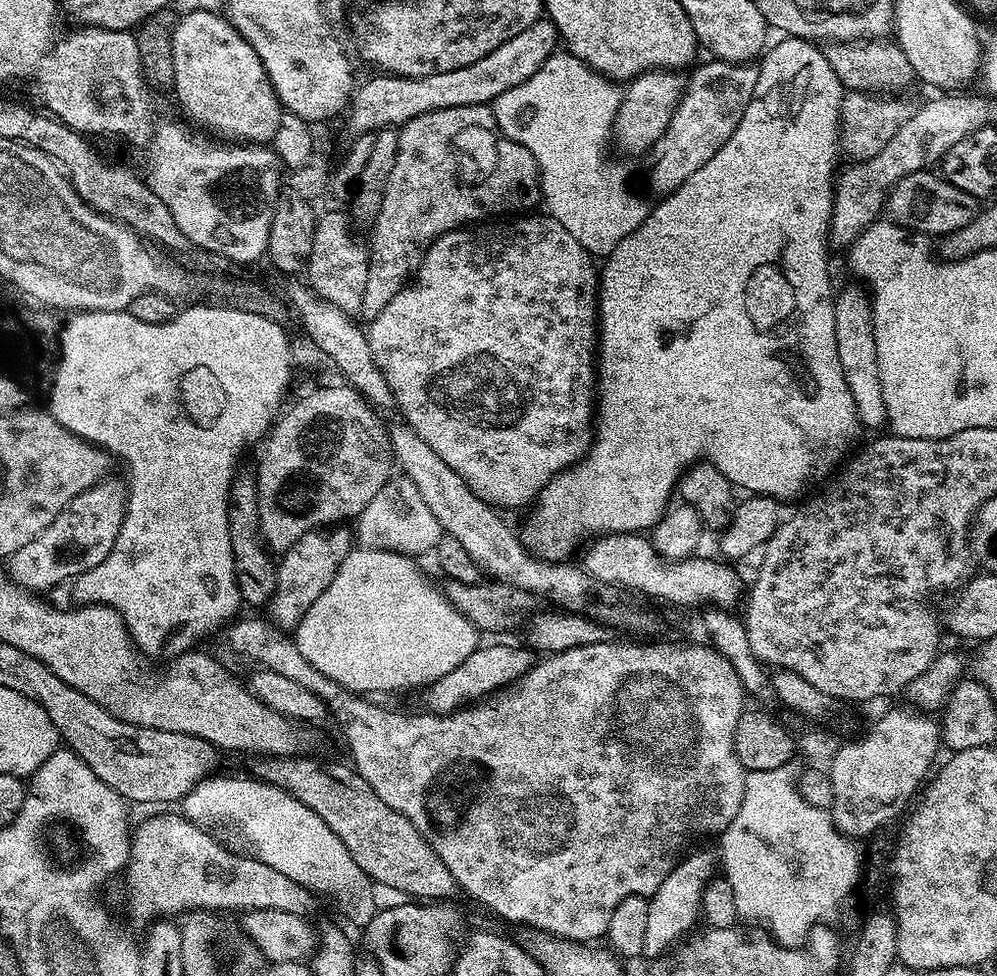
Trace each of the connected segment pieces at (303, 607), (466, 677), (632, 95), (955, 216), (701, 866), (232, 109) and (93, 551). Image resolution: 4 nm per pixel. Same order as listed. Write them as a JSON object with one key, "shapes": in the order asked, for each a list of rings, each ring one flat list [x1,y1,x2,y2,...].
{"shapes":[[[333,526,322,528,318,532,311,532,303,536,293,548,283,553,278,564,276,593,270,601,270,609,272,608,270,620,276,628,280,630,299,629,310,606,314,606,314,602,322,598,330,582,334,582,334,578,340,573,340,567,346,554,354,547,353,533,349,529,347,532,346,529,347,527,344,526]],[[481,643,472,651,470,658,458,662,458,666,454,666,454,670,450,670,450,674,427,685,426,691,423,693,423,695,425,694,424,704,428,707,425,709,432,714,447,714,457,711,461,706,483,701,485,698,515,685,517,680,520,680,532,669,533,663,533,649,527,646,515,648,512,644]],[[662,68,644,72,627,81,620,98,616,121,612,124,615,147,617,144,618,147,625,148,632,156,640,156,643,152,644,155,651,153,658,138,666,134,666,126,670,126,670,118,674,118,674,110,678,110,685,87,685,77,679,71]],[[925,170,906,174,889,190,886,201,886,216,891,223,907,228,909,232,921,232,929,238,943,238,954,230,962,230,970,222,974,222,977,213,981,211,981,201,975,196,966,194,966,190,958,190,943,175,935,171]],[[698,852,692,858,690,857,685,857,676,865,676,869,664,879,662,886,648,900,650,914,646,921,645,957,659,958,665,955,697,927,696,919,698,921,701,919,702,894,708,881,713,879,712,867,714,869,717,867,718,860,713,853,711,856,708,852]],[[200,8,186,13,170,35,174,50,172,88,181,110,189,116,187,119,209,133,217,132,212,134,228,142,264,144,271,141,282,115,280,100,261,58,228,17]],[[109,478,90,490,78,494,34,542,26,542,6,561,9,579,20,588,36,594,44,594,47,588,56,588,60,583,71,582,83,572,102,564,110,554,118,534,122,530,124,515,128,509,128,485,123,479]]]}

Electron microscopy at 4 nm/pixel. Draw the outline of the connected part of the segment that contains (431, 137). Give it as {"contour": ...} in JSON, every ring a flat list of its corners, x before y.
{"contour":[[488,104,454,106,452,109,424,113,405,122,399,133,398,156,394,158,394,170,390,170,390,182,386,182,382,210,378,210,378,218,370,228,370,278,366,278,366,298,362,309,363,315,366,314,368,318,379,314,382,306,386,306,394,294,406,287,410,277,419,268,425,250,439,236,497,214,531,213,535,209,532,207,539,205,542,200,540,168,534,154,530,154,526,146,502,134]]}

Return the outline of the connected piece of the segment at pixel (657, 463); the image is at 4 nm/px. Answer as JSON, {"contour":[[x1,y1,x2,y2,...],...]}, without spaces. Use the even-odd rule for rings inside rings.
{"contour":[[789,36,787,38,780,38,780,41,778,41,776,45,774,44,775,43,763,53,762,59,759,61,758,67,760,73,758,74,758,86,754,86,754,98,750,98,750,106,746,106,746,114,742,114,742,122,738,122,734,134,730,134,730,138,726,138,722,150,718,150,718,154,714,154,714,158,710,158,710,162,706,162,706,166,701,166,698,170,694,170,694,174,690,174,690,178,686,178,686,182,682,182,682,186,678,186,674,191,667,193,667,195,661,199,664,201,662,201,657,208,655,205,655,207,649,211,648,216,642,222,642,226,638,226,638,230,634,230,626,238,622,238,622,242,618,242,618,246,614,246,614,250,609,252,606,259,603,261,603,264,605,263,604,268,602,264,602,267,599,269,598,395,596,397,596,406,594,409,594,439,592,447,589,448,585,456,583,456,578,463,566,469,566,471,559,472,559,474,541,490,539,496,537,496,534,501,534,507,531,509,533,512,529,514,528,521,524,524,522,539,524,541,524,547,540,560,568,562,573,559,571,556,574,548,578,547,580,543,583,545,585,542,591,541,593,538,599,538,614,532,644,534,649,530,652,530,656,527,656,524,663,519,665,513,668,512,670,508,668,499,670,499,671,496,674,496,674,493,677,491,680,477,684,475,687,469,691,468,692,465,697,462,705,460,707,463,715,466,718,470,722,470,724,477,726,477,726,479,737,489,745,488,745,493,771,496,776,501,785,502,785,500,792,500,795,496,802,495,811,484,818,483,828,471,831,473,833,469,835,469,837,465,849,455,848,447,851,446,852,439,856,436,858,421,853,395,850,394,850,390,847,389,845,375,842,374,841,363,838,360,834,318,836,296,834,295,834,291,832,292,832,276,828,273,828,248,830,249,828,227,832,221,834,177,838,172,838,167,836,168,836,156,838,157,838,145,840,142,840,107,844,104,844,94,846,89,844,85,838,82,838,74,834,74,834,70,830,70,830,62,826,62,823,51,821,51,813,41,799,40,796,36]]}

